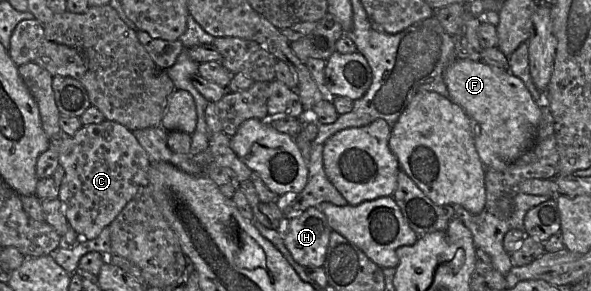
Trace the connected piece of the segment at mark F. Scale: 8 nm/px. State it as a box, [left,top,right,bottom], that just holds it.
[444,58,541,170]

